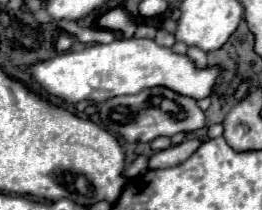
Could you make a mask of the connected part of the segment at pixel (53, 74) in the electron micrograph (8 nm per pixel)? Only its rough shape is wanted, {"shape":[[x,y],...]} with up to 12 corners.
{"shape":[[151,39],[89,45],[31,67],[67,103],[167,87],[215,95],[197,67]]}

